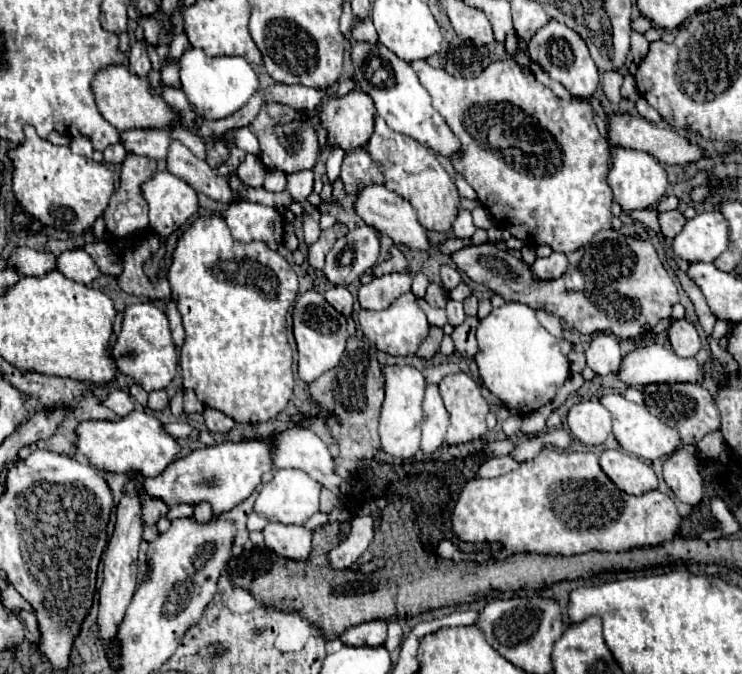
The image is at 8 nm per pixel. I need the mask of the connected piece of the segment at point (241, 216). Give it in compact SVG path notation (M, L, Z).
M233 202L223 214L231 234L239 242L261 240L271 250L283 242L283 216L277 214L275 208L255 204L255 202Z

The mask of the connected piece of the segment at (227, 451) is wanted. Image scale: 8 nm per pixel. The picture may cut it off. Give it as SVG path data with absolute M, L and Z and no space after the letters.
M271 438L263 440L239 440L239 442L223 442L217 446L207 446L201 450L193 450L185 458L171 462L163 474L157 478L145 478L145 496L161 498L169 502L169 506L179 502L197 504L207 500L213 506L213 514L219 516L225 510L231 510L239 502L251 496L251 492L261 484L261 476L273 470L273 448L275 442Z

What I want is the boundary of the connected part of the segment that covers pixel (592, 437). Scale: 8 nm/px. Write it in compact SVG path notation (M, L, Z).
M599 400L577 402L567 416L571 434L583 444L603 444L611 434L611 414Z

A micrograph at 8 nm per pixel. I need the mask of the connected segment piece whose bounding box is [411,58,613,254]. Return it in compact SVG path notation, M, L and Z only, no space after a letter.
M513 58L507 60L497 60L491 62L479 76L475 78L457 78L449 72L445 72L443 68L433 68L429 66L425 60L421 62L411 62L413 70L419 72L419 80L421 84L427 88L427 92L433 98L433 108L445 118L447 126L453 130L453 134L459 138L461 142L461 152L451 156L451 164L457 172L461 172L465 176L465 180L471 184L471 188L477 192L481 204L485 208L491 210L493 220L497 222L499 228L505 228L511 232L511 236L519 238L523 244L527 246L549 246L553 252L561 252L561 254L571 254L575 250L579 250L581 246L585 246L597 232L601 230L609 230L611 228L611 190L609 186L605 186L605 168L607 168L607 160L609 160L609 144L607 140L599 134L597 124L593 120L593 112L591 112L591 104L585 98L571 98L571 100L563 100L557 94L553 94L553 90L549 90L547 86L543 86L541 82L537 82L537 78L523 68L519 62L515 62Z

